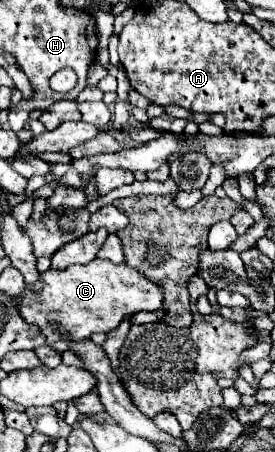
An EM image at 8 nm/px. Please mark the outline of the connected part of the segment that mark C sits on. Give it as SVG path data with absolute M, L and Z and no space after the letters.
M92 260L80 266L68 266L66 270L48 270L42 274L44 288L40 294L32 294L28 288L18 298L18 312L30 324L36 324L48 338L48 344L60 336L56 330L68 332L70 338L90 338L96 332L110 332L122 320L140 310L156 310L162 306L164 290L154 280L148 280L142 272L126 266L112 264L108 260Z

